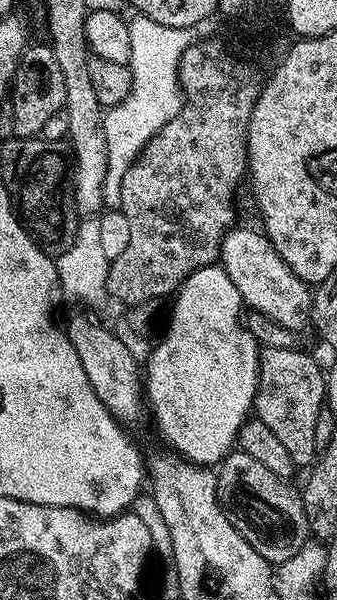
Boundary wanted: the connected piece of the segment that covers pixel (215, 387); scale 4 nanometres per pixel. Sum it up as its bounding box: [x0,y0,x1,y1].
[156,264,262,466]

